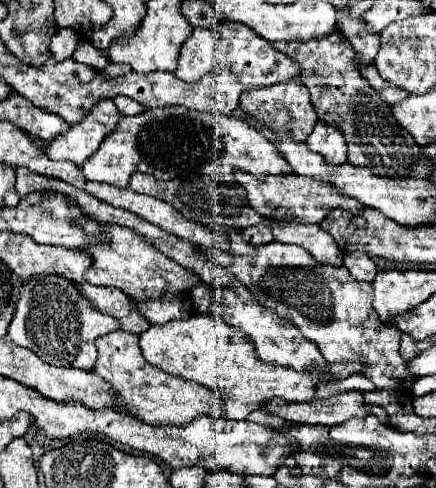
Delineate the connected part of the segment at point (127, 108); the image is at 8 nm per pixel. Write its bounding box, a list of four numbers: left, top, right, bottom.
[113,97,147,115]

